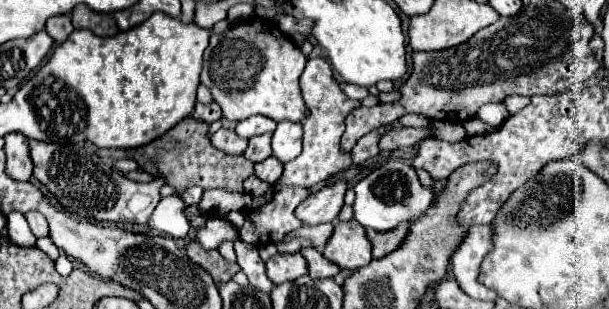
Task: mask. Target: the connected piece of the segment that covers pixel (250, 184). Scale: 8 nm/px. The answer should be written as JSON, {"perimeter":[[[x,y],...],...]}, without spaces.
{"perimeter":[[[249,177],[249,179],[245,179],[243,187],[245,187],[245,191],[251,193],[251,195],[261,195],[261,193],[265,193],[265,191],[269,189],[269,183],[263,183],[263,181],[257,179],[257,177]]]}

